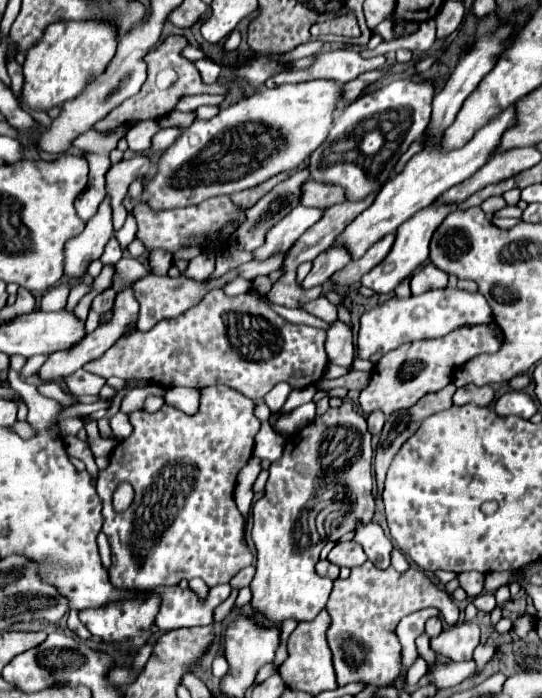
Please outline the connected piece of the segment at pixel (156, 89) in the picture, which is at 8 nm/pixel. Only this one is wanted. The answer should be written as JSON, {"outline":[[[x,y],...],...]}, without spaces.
{"outline":[[[174,35],[174,37],[168,37],[164,43],[160,43],[152,53],[148,53],[148,57],[146,57],[146,63],[148,63],[148,79],[142,85],[142,89],[134,97],[126,99],[122,105],[118,105],[112,113],[108,113],[108,117],[104,117],[102,121],[98,121],[94,125],[94,129],[100,131],[100,133],[104,133],[104,131],[116,129],[122,123],[134,121],[134,119],[158,119],[158,117],[174,111],[176,103],[182,97],[186,97],[186,95],[216,93],[220,89],[220,83],[216,81],[214,85],[204,85],[202,79],[200,79],[200,73],[194,67],[194,63],[188,61],[188,59],[184,59],[180,55],[180,51],[186,45],[188,45],[188,41],[184,37]]]}

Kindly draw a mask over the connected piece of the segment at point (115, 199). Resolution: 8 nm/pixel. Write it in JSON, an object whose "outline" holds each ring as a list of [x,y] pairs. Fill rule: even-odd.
{"outline":[[[142,155],[122,159],[108,169],[108,173],[106,173],[106,195],[110,197],[110,205],[112,205],[115,232],[122,228],[127,218],[124,197],[128,193],[130,183],[134,179],[146,175],[148,169],[150,169],[150,159],[142,157]]]}

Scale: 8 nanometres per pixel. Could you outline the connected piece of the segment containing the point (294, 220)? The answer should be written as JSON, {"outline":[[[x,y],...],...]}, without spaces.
{"outline":[[[300,205],[300,207],[292,209],[292,213],[288,213],[288,217],[284,217],[284,221],[278,221],[268,231],[264,245],[254,251],[256,253],[254,259],[264,261],[264,257],[270,257],[272,253],[276,253],[280,249],[290,249],[308,227],[312,227],[316,221],[320,221],[322,215],[324,215],[324,209],[318,209],[318,207]]]}

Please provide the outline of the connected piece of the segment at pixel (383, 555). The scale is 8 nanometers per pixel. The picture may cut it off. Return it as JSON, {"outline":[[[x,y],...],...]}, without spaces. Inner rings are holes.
{"outline":[[[374,521],[366,523],[366,525],[358,525],[356,527],[356,537],[354,541],[358,541],[362,545],[362,549],[366,551],[368,559],[378,567],[378,569],[388,569],[390,567],[390,553],[392,553],[392,543],[390,539],[384,535],[382,527]]]}

